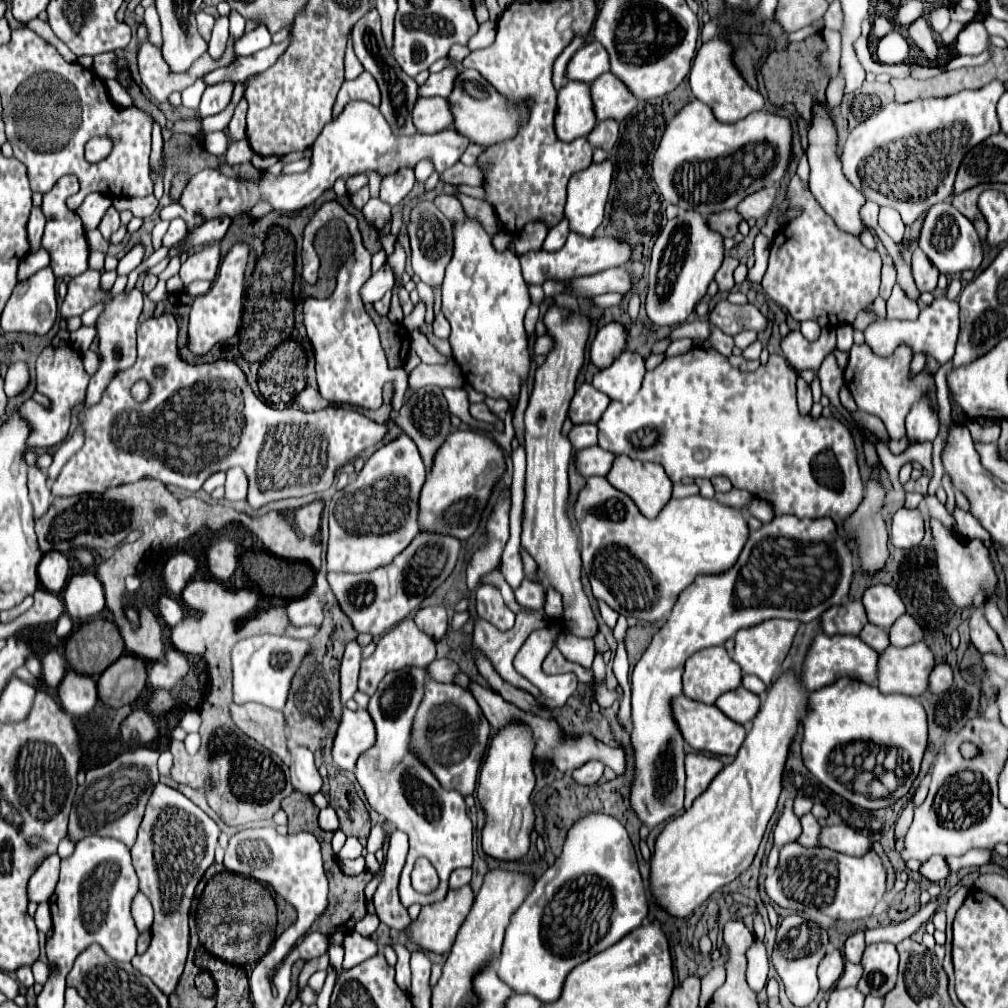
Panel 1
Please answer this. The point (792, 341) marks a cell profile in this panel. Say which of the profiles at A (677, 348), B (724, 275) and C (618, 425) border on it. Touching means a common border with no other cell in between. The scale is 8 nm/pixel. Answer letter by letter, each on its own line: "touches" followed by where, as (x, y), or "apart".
A: apart
B: apart
C: touches (788, 361)

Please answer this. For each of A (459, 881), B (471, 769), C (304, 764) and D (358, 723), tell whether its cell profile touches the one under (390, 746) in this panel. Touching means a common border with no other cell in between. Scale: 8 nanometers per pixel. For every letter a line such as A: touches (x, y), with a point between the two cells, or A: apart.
A: touches (455, 870)
B: touches (419, 754)
C: apart
D: touches (373, 742)

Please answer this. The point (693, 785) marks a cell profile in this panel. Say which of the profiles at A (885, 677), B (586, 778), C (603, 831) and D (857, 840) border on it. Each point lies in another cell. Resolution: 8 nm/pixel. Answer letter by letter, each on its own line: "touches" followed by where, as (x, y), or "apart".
A: apart
B: apart
C: apart
D: apart

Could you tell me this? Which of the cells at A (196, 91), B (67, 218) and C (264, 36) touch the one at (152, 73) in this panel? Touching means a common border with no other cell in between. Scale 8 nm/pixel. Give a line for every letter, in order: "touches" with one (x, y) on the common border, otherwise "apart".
A: touches (192, 84)
B: apart
C: touches (232, 49)

